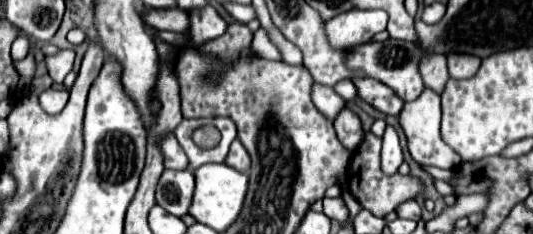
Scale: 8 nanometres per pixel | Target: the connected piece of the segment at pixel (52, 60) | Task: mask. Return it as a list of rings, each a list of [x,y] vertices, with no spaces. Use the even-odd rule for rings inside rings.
[[[59,50],[59,52],[51,54],[51,56],[45,56],[47,72],[53,78],[53,82],[57,82],[57,84],[63,82],[63,78],[73,68],[73,58],[75,58],[75,52],[73,50]]]

